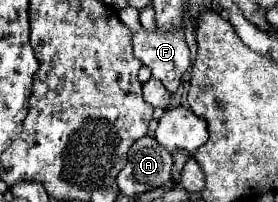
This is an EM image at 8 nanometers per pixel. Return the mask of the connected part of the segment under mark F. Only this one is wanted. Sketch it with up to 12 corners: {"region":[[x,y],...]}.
{"region":[[184,26],[140,28],[134,56],[168,92],[190,68]]}

